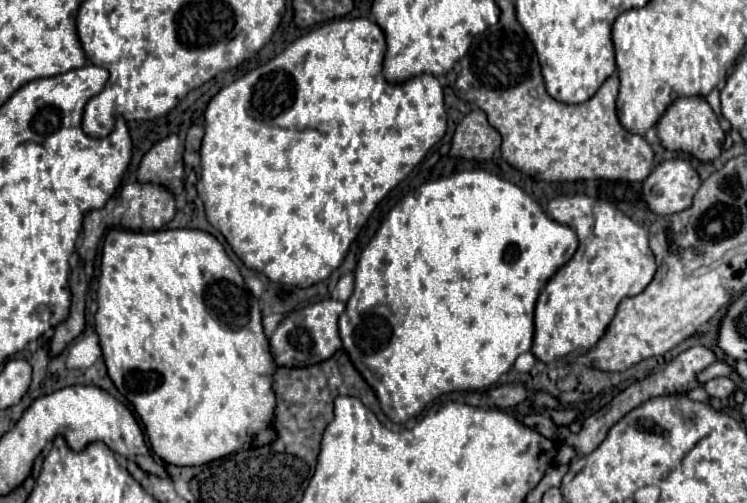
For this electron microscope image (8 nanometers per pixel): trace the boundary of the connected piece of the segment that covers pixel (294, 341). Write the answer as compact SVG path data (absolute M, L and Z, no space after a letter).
M322 300L306 306L300 312L292 312L290 316L286 316L270 338L270 352L274 356L276 366L306 368L328 360L342 346L342 340L338 334L340 312L344 312L344 302Z

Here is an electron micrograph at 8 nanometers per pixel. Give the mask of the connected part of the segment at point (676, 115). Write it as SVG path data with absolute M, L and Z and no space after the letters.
M682 96L676 98L662 118L656 124L658 136L662 140L662 146L668 150L680 150L696 156L702 162L712 162L720 156L722 144L724 144L724 130L718 124L718 116L712 112L710 104L702 96Z

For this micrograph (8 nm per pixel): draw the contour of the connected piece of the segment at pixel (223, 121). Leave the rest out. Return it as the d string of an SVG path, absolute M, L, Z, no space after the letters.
M337 18L334 22L328 22L324 26L314 28L312 32L300 36L296 42L292 42L282 54L266 62L264 66L258 66L256 70L248 72L246 76L232 82L222 88L208 104L206 108L206 134L202 139L200 148L200 173L196 185L198 196L206 208L208 222L222 232L226 242L232 246L236 256L256 272L262 272L268 280L308 288L316 282L326 280L344 260L346 250L354 242L360 228L366 224L368 216L374 212L378 202L400 182L404 180L414 166L424 159L426 152L442 140L446 134L447 114L444 108L444 94L438 84L438 80L432 74L424 74L412 80L406 80L404 84L390 84L382 76L382 60L386 52L386 40L380 26L369 18Z

